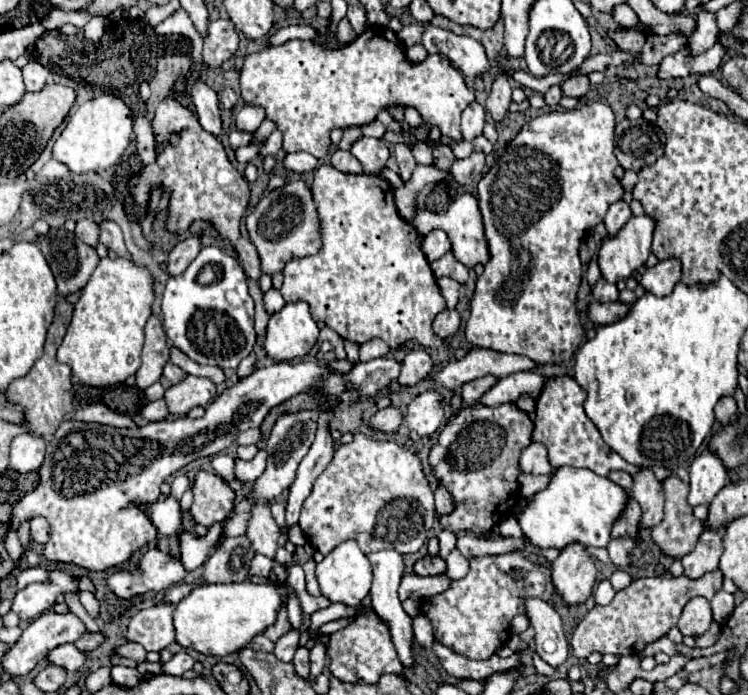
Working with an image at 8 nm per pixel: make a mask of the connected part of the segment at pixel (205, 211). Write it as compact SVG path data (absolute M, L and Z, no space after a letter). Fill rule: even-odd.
M168 96L158 104L152 126L154 126L154 134L156 134L156 142L158 142L160 152L158 152L154 164L144 166L140 174L128 178L130 196L134 198L136 204L146 204L152 196L152 190L158 186L162 192L170 192L166 226L172 234L186 232L190 228L190 224L196 220L206 220L218 230L218 234L224 240L228 240L232 244L238 262L248 264L248 266L242 266L242 270L246 272L250 296L254 298L254 304L256 304L256 316L254 316L256 334L258 334L258 338L264 338L270 314L262 306L264 294L258 286L258 278L262 274L260 272L260 258L256 254L254 244L250 240L244 240L240 236L240 230L238 230L240 218L242 218L242 214L248 206L248 198L250 198L248 182L230 164L220 140L216 136L212 136L210 132L206 132L200 126L198 118L186 106L182 106L176 98ZM172 132L180 134L176 144L168 142L168 136Z

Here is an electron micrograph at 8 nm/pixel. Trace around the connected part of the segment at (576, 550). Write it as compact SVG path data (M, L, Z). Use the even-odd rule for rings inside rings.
M584 544L566 546L552 562L552 584L566 606L584 604L596 582L596 566Z

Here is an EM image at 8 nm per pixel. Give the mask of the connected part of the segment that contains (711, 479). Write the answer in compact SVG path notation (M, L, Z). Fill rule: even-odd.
M702 452L690 466L690 494L688 504L710 504L712 498L726 486L728 474L724 464L710 452Z

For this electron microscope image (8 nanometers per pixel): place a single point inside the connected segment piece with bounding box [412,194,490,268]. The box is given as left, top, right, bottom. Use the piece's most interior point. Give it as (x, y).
(462, 221)

